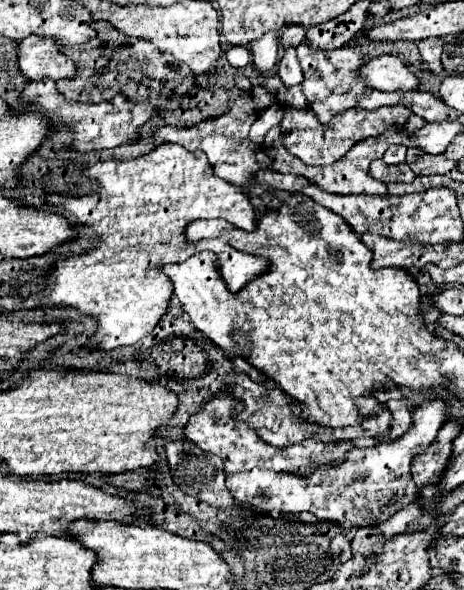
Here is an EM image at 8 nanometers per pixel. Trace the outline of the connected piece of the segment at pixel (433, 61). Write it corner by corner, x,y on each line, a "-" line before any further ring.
430,37
430,39
424,39
418,43
420,57
422,57
422,61
426,61
426,65
432,73
444,73
444,67
440,63
444,41
446,39
442,39
442,37

